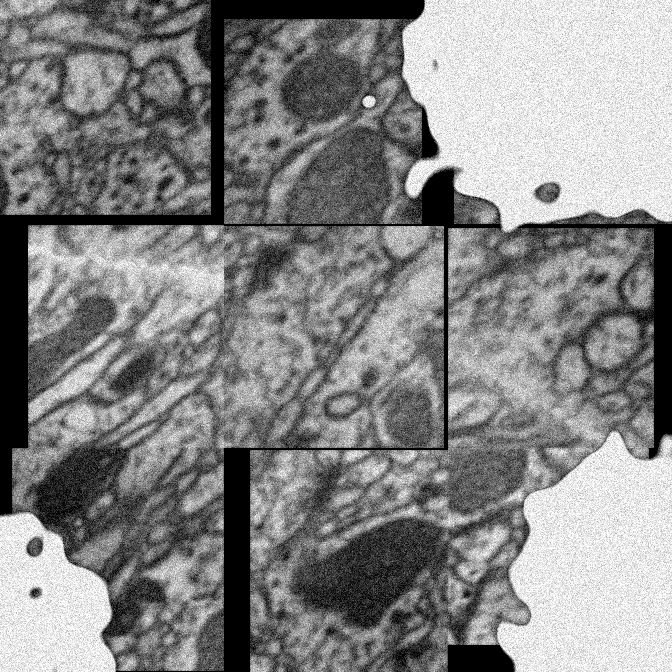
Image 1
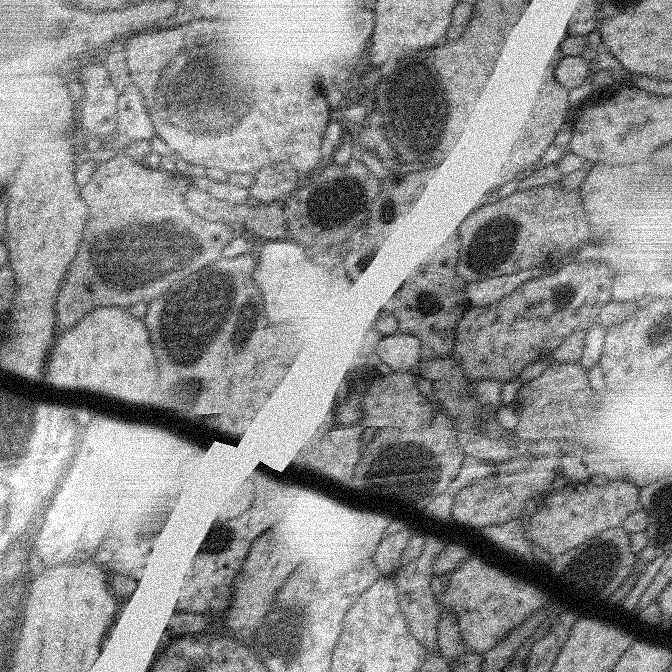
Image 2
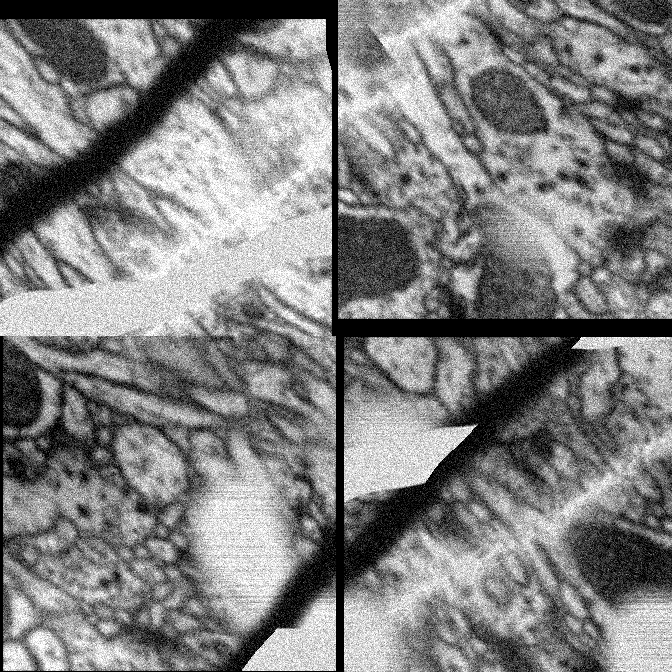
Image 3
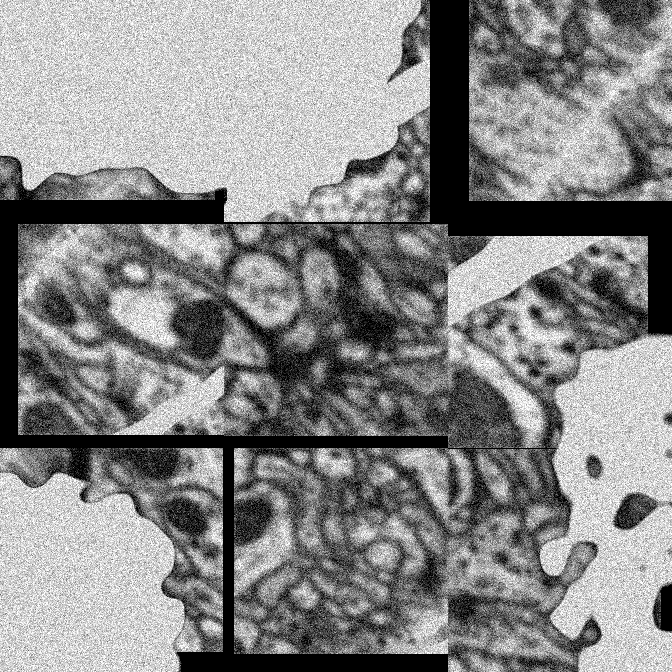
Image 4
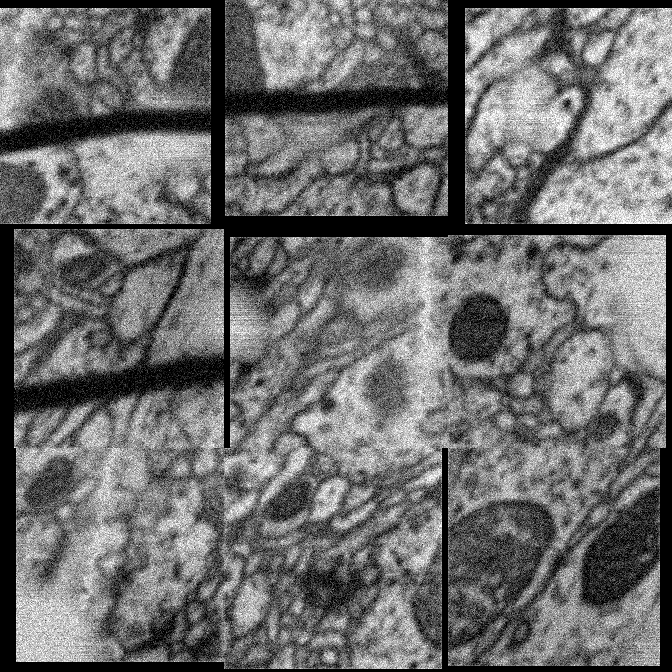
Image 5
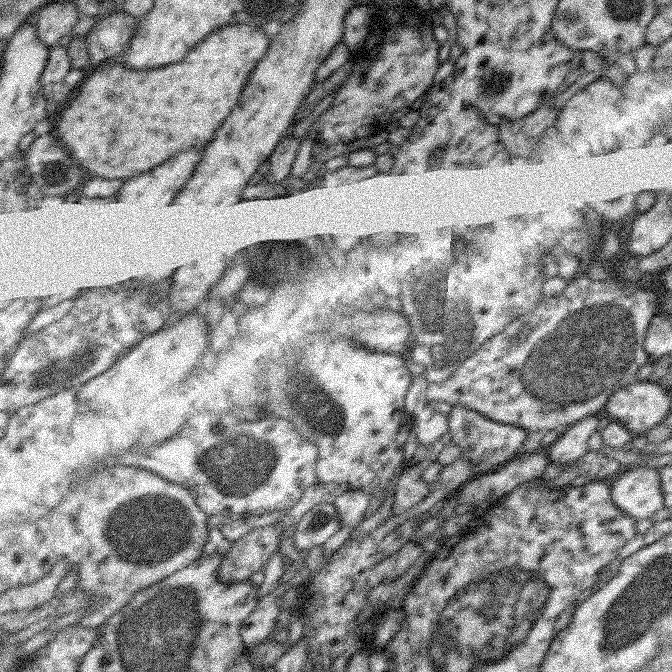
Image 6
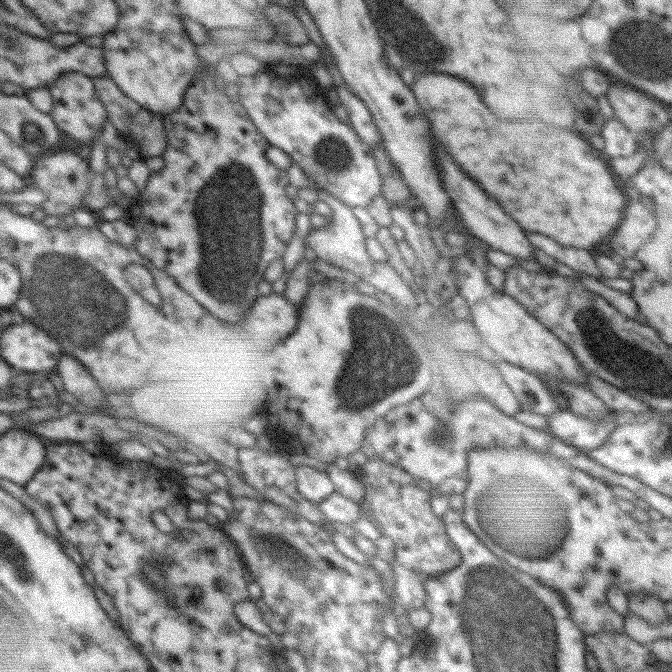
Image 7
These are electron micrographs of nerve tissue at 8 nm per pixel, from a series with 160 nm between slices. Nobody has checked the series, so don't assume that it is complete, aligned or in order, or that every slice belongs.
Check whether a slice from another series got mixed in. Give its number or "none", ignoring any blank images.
2

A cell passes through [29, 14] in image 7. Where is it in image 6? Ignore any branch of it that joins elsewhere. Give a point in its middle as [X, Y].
[664, 24]

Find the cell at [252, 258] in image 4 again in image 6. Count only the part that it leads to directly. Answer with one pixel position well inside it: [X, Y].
[640, 406]

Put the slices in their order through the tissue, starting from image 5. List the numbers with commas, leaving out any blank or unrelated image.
5, 6, 7, 1, 3, 4

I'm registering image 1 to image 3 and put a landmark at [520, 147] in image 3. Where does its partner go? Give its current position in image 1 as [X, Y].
[324, 80]

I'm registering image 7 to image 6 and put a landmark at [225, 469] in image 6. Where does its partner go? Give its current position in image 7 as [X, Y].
[451, 442]

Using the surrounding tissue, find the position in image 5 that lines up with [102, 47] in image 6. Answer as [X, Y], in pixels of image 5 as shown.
[564, 128]

